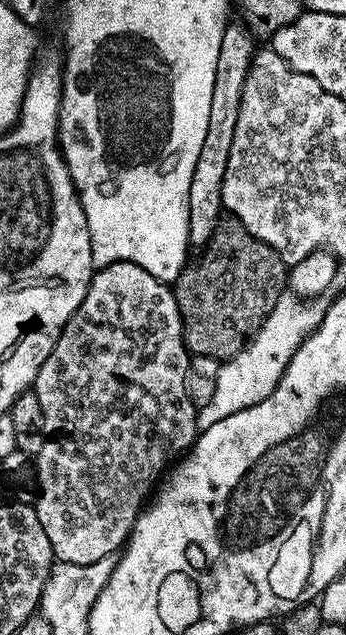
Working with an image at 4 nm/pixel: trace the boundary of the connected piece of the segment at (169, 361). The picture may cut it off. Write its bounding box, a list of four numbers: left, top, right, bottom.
[32,262,200,564]

